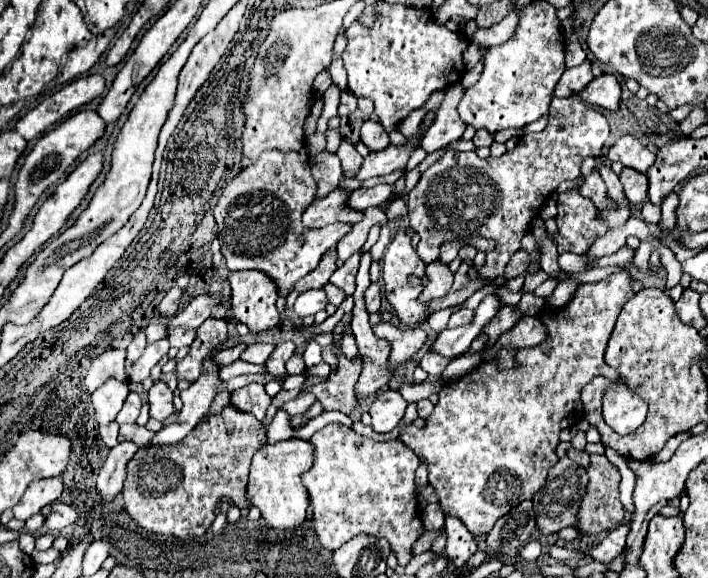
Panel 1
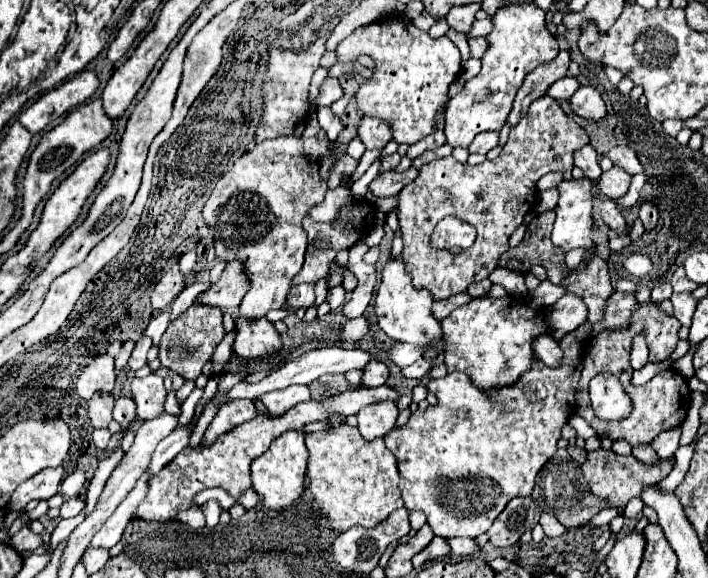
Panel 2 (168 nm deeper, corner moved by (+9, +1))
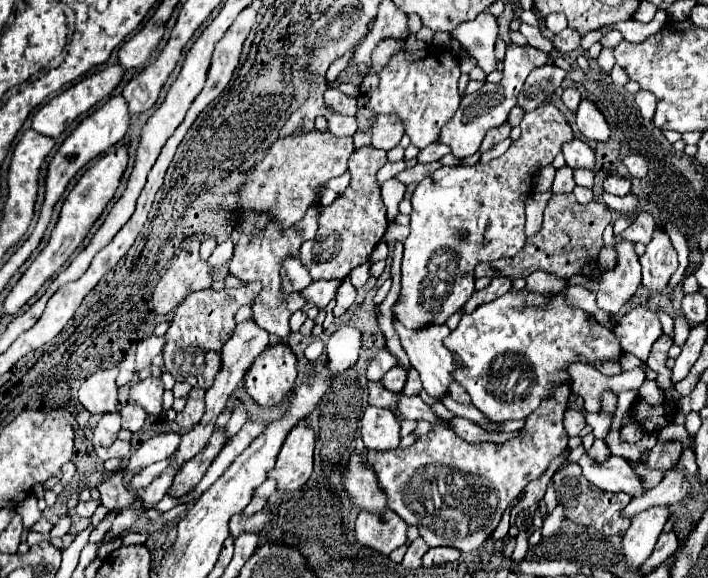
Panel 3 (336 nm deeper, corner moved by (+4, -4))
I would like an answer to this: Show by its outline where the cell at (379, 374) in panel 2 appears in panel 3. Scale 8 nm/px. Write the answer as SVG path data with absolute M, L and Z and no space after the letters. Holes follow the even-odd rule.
M393 367L387 375L383 375L381 385L393 393L399 393L405 385L405 379L407 379L407 371L403 367Z

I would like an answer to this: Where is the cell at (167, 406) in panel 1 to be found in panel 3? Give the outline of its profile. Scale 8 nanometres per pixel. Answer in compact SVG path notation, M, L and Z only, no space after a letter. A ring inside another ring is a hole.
M155 377L137 381L131 387L131 399L137 405L141 405L149 417L155 417L155 419L163 419L163 401L161 401L163 393L165 393L163 381Z

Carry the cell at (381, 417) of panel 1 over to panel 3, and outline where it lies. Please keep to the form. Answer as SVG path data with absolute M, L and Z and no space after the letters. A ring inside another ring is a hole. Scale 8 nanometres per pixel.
M367 407L361 417L361 437L367 449L387 451L399 445L399 421L389 409Z

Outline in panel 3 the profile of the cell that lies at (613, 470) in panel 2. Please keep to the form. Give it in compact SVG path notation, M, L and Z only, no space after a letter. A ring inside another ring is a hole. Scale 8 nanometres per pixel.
M657 441L657 445L649 451L649 457L643 461L643 465L647 465L649 469L659 469L659 471L667 473L677 465L681 451L683 451L681 443L661 443L661 441Z

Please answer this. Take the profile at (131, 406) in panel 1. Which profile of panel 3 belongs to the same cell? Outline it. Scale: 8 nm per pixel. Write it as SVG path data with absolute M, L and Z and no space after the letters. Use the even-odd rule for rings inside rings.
M127 403L121 411L121 427L123 429L129 429L129 431L139 431L141 427L143 427L143 423L145 423L145 417L147 417L147 413L137 405L137 403Z

